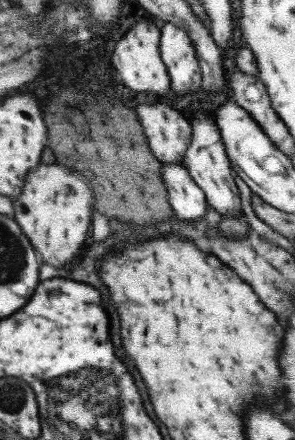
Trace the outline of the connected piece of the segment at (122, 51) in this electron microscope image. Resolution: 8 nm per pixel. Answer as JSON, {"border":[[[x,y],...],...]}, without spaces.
{"border":[[[141,20],[132,26],[115,44],[112,60],[124,86],[135,92],[154,92],[160,99],[171,97],[171,73],[161,55],[162,28],[154,22]]]}

